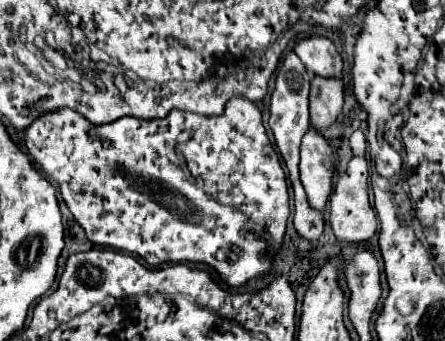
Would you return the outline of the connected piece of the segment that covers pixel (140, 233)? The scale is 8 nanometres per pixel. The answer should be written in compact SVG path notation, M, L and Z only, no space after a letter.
M240 95L232 97L226 103L226 109L220 117L204 117L204 115L198 115L198 113L174 109L162 119L144 121L144 119L136 119L136 117L122 117L122 119L116 119L116 121L106 123L106 125L94 125L86 117L82 117L80 113L62 107L62 109L42 113L42 117L38 117L38 119L34 119L34 123L30 123L30 127L26 129L26 147L28 147L30 157L42 167L44 175L60 187L66 207L70 209L70 213L74 215L74 219L80 223L86 237L94 245L130 251L130 253L142 257L152 267L158 267L162 263L204 263L204 265L216 269L220 279L224 283L228 283L230 287L240 287L246 281L256 279L256 277L264 275L266 271L270 271L272 257L282 247L284 233L286 233L286 221L288 221L288 215L290 215L286 175L280 167L276 151L272 149L272 145L268 141L266 129L262 125L262 113L258 109L258 105L248 101L246 97L240 97Z

